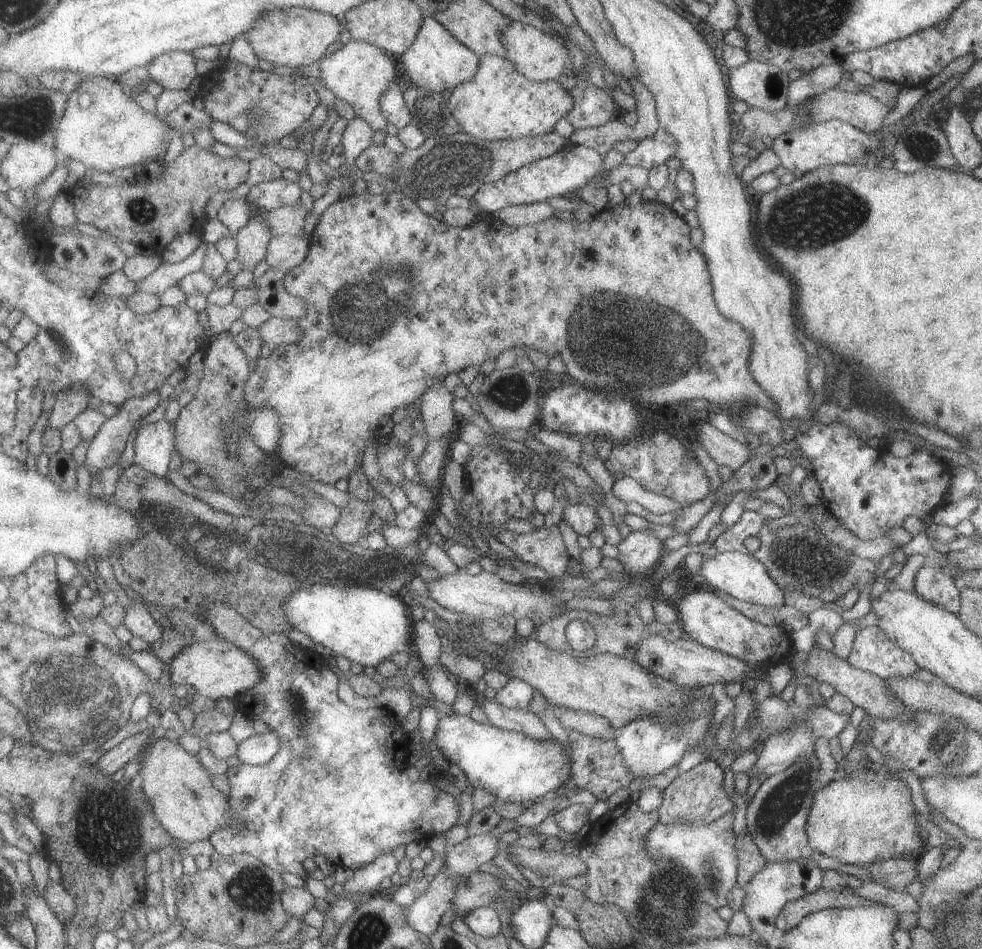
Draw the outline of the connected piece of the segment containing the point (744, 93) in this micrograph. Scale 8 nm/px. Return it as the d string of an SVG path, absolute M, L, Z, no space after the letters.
M746 61L742 66L728 69L729 90L737 101L743 101L748 108L765 111L777 111L787 105L787 90L791 82L785 72L769 63Z

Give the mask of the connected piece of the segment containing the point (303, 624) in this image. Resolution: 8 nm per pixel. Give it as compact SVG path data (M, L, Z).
M319 582L291 594L285 600L285 610L293 628L310 637L314 643L329 648L333 655L341 655L349 661L360 663L363 667L376 668L384 660L392 660L395 654L411 651L415 646L414 623L409 611L405 612L406 602L401 602L395 597L395 594L382 592L376 588L359 588L359 586L344 588L340 585Z

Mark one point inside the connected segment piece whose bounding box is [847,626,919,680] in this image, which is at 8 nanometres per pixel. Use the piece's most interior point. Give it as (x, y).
(872, 651)

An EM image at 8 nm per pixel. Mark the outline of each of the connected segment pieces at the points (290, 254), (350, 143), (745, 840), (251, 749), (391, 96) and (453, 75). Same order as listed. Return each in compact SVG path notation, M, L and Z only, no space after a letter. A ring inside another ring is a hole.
M303 235L275 236L269 244L266 262L270 268L289 272L307 259L311 246L310 238Z
M357 115L357 118L353 118L353 122L349 122L347 130L344 134L343 146L345 148L345 159L342 162L342 166L345 168L357 167L357 158L379 141L374 143L375 130L373 126L363 120L363 118Z
M747 830L743 834L735 836L735 854L737 854L737 878L736 885L744 887L751 878L763 870L765 858L761 856L759 848L753 844Z
M269 729L239 744L238 760L249 765L265 765L274 760L281 750L281 736Z
M396 81L381 98L383 116L399 130L413 123L413 116L407 105L404 91L402 84Z
M428 14L421 26L417 40L401 57L403 76L416 87L441 93L453 90L469 80L473 80L480 70L480 57L465 44L462 44L444 24L432 14Z

